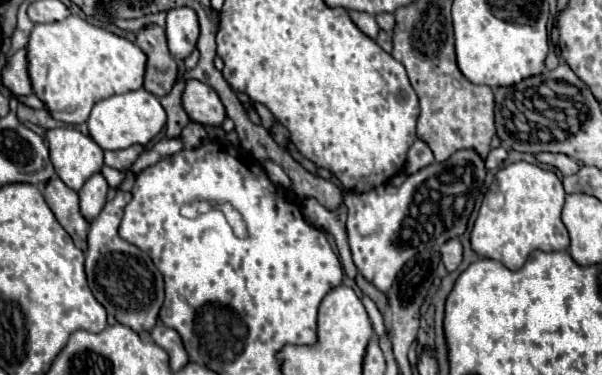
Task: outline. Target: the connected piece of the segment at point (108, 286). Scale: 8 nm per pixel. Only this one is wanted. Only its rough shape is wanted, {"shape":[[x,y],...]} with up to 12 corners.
{"shape":[[130,193],[90,223],[86,277],[118,323],[150,331],[164,277],[118,237]]}

